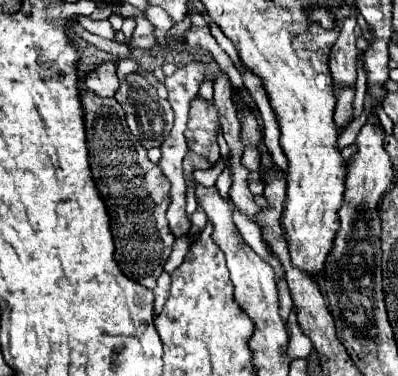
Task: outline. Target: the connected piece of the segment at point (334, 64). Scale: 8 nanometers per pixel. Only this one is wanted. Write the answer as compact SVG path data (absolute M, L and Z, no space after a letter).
M357 16L345 18L341 26L341 34L337 42L331 48L329 54L329 68L331 76L339 84L353 84L357 78L357 46L355 46L355 28L357 28Z

